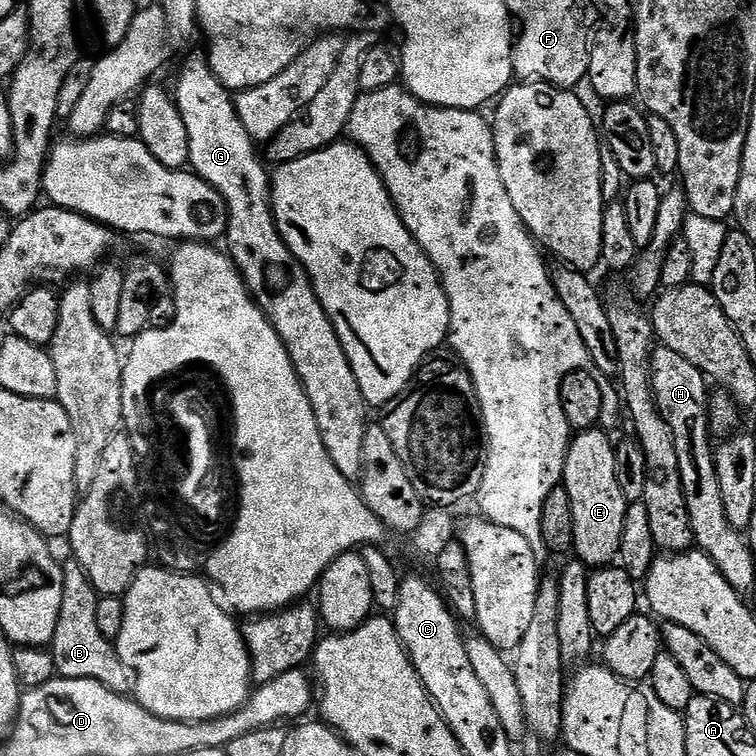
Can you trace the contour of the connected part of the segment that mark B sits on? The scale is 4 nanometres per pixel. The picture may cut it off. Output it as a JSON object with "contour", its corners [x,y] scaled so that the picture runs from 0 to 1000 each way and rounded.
{"contour":[[[90,738],[90,742],[86,739],[82,750],[82,807],[77,807],[77,828],[71,833],[66,853],[75,890],[83,897],[128,899],[146,913],[168,917],[172,910],[172,890],[153,864],[152,851],[135,844],[130,833],[128,808],[132,788],[127,776],[99,738]]]}

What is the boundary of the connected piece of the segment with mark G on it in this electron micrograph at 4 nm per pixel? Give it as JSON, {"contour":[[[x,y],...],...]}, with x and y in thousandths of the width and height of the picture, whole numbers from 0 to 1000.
{"contour":[[[274,78],[254,79],[239,93],[238,102],[233,106],[230,131],[241,151],[241,161],[246,161],[246,177],[251,183],[249,217],[253,226],[269,235],[279,249],[288,251],[288,257],[296,263],[302,279],[299,331],[312,349],[312,356],[316,357],[328,388],[333,390],[340,405],[349,411],[351,421],[357,426],[357,431],[362,431],[368,447],[384,468],[397,508],[402,512],[405,526],[415,542],[415,553],[426,574],[426,590],[431,590],[431,601],[437,601],[437,611],[447,616],[447,622],[459,635],[475,636],[479,622],[479,579],[489,560],[487,552],[489,540],[481,532],[481,522],[474,511],[474,500],[468,500],[468,489],[458,474],[458,463],[452,463],[452,452],[426,399],[418,392],[418,385],[413,382],[413,370],[378,325],[373,310],[368,310],[357,266],[357,228],[347,216],[345,205],[343,209],[339,204],[340,187],[333,184],[325,167],[320,167],[320,159],[315,156],[312,138],[303,118],[298,116],[296,110],[276,90]]]}

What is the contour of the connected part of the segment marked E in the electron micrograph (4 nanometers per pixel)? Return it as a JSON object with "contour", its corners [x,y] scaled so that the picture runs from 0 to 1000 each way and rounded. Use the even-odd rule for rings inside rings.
{"contour":[[[792,565],[775,571],[762,571],[755,578],[751,599],[746,603],[746,634],[743,643],[754,653],[754,669],[759,680],[761,739],[787,754],[808,747],[820,734],[823,690],[828,690],[828,675],[833,663],[817,644],[812,628],[812,587]]]}

